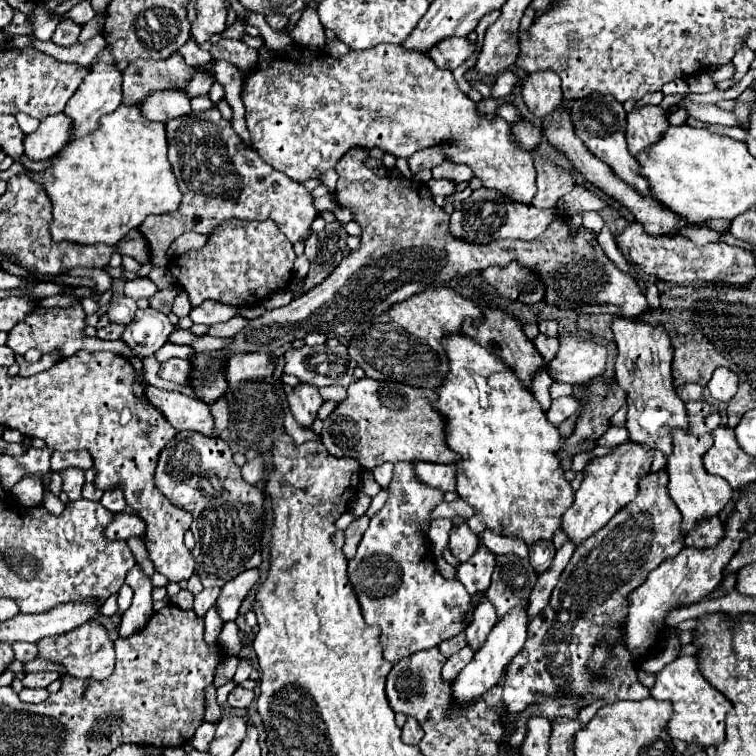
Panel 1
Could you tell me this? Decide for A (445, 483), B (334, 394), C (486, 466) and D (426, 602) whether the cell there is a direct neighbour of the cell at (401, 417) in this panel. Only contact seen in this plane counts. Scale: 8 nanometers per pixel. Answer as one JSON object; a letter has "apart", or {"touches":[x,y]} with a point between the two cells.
{"A":{"touches":[434,462]},"B":{"touches":[346,396]},"C":{"touches":[444,429]},"D":{"touches":[402,461]}}

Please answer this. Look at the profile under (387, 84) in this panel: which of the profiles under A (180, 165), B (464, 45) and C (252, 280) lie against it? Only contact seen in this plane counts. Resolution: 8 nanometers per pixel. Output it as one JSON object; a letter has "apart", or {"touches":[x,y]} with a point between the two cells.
{"A":{"touches":[274,167]},"B":{"touches":[437,64]},"C":"apart"}

